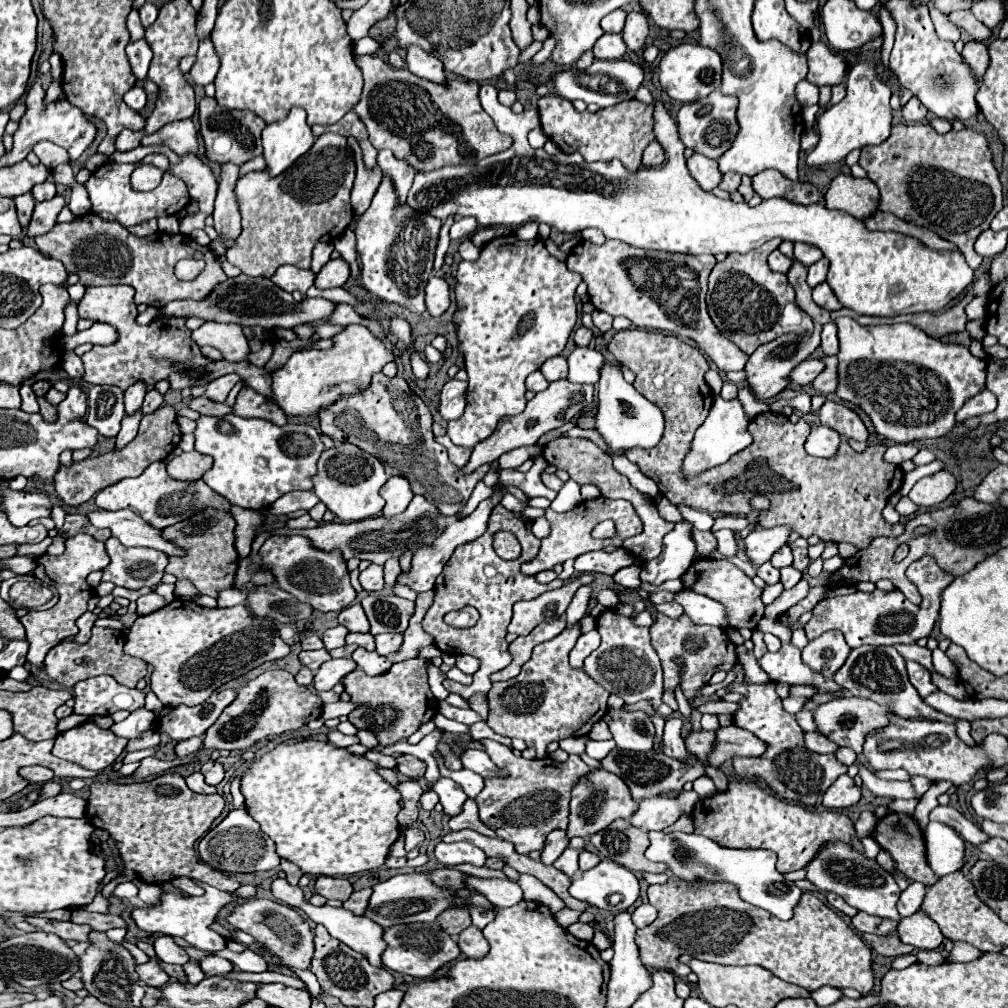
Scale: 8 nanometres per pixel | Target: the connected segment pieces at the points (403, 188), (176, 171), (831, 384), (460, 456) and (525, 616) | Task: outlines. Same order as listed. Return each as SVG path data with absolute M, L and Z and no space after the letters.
M380 150L378 152L378 166L382 168L384 174L388 174L392 178L396 194L400 196L400 200L406 200L408 190L412 186L412 180L416 176L416 170L406 160L396 158L392 150Z
M182 156L182 162L170 168L174 176L180 176L186 182L190 196L200 204L200 212L194 216L186 216L180 224L180 232L190 234L194 228L204 228L204 220L212 214L218 182L210 166L206 166L196 156Z
M824 356L822 360L828 362L828 368L820 376L816 376L816 380L812 384L814 384L816 392L832 394L838 388L838 358L836 356Z
M444 434L444 436L438 436L436 438L446 450L448 450L448 456L450 456L450 460L456 464L456 466L466 466L468 464L468 460L470 460L470 452L468 452L468 448L462 448L462 446L456 446L456 444L452 444L452 440Z
M580 574L578 578L574 580L568 580L562 588L558 590L550 590L550 592L544 592L542 596L534 598L534 600L522 600L522 602L516 602L514 604L514 618L508 626L508 632L516 632L518 636L526 636L530 634L538 624L542 622L548 622L548 620L556 620L560 618L574 592L584 586L584 584L590 584L594 580L592 574Z

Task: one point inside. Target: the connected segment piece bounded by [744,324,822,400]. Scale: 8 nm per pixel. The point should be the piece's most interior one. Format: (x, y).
(769, 368)

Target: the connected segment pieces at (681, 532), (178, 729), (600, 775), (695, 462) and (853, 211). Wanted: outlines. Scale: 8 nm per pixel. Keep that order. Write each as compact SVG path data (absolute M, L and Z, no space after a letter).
M682 520L674 526L672 532L668 532L668 536L664 536L662 554L642 566L642 582L660 586L666 580L680 578L690 568L696 554L696 544L690 532L692 524L688 520Z
M220 690L214 692L204 704L176 706L168 716L158 720L158 732L164 732L178 742L202 736L218 720L222 710L234 702L236 694L236 690Z
M604 768L590 770L586 776L582 776L572 788L572 800L570 800L570 826L568 826L568 838L582 836L588 838L602 828L610 826L616 818L630 818L638 810L638 802L632 798L628 786L624 780Z
M716 396L708 418L696 430L692 448L690 448L690 452L688 452L688 456L684 460L684 474L686 476L698 476L700 472L704 472L708 468L714 468L716 464L724 464L736 452L750 446L752 444L752 434L748 432L748 424L750 424L750 418L746 416L746 412L744 412L738 398L724 400L722 396Z
M838 174L826 192L826 208L848 212L858 220L872 216L878 208L878 200L878 186L872 180L846 174Z

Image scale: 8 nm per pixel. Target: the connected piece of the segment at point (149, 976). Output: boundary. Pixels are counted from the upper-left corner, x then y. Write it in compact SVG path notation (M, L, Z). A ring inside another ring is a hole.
M138 942L138 948L142 948L148 956L150 956L150 962L148 964L140 964L136 968L136 972L140 972L140 980L148 986L156 986L156 988L162 988L170 976L162 970L160 966L160 960L156 958L156 952L154 952L154 946L148 944L148 942Z

